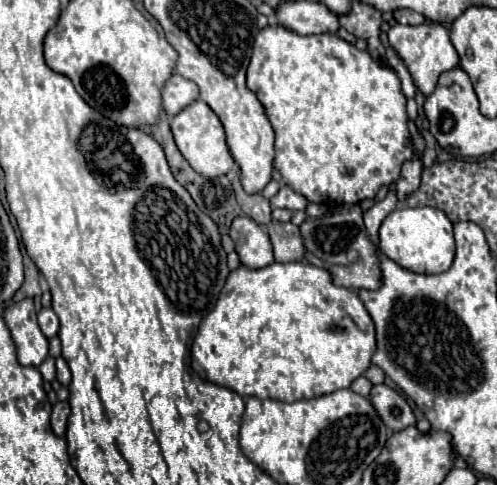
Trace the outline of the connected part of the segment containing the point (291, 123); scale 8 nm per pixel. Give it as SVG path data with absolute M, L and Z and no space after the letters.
M271 23L265 29L261 29L257 33L257 39L253 43L253 53L251 53L251 63L247 69L247 87L249 89L257 89L255 95L257 99L263 103L265 113L271 121L271 127L275 131L275 169L281 173L283 183L287 187L291 187L293 191L305 195L311 203L361 203L363 199L375 199L375 195L379 193L379 189L385 185L389 187L391 183L395 183L399 179L399 171L401 165L405 161L411 161L413 157L413 143L411 143L411 133L407 127L407 113L405 113L405 95L401 91L401 81L397 77L397 73L385 65L379 65L371 59L371 55L367 51L359 51L355 45L343 41L337 35L331 33L321 33L321 35L299 35L291 29L285 29L279 23Z

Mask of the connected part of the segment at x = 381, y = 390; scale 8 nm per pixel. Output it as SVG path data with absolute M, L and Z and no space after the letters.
M375 385L371 391L371 403L381 415L383 423L391 427L393 431L405 429L409 425L415 425L415 415L409 407L409 403L391 387L387 385Z

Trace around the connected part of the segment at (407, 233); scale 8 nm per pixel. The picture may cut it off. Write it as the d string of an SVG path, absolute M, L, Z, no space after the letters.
M403 207L391 211L379 229L379 251L413 273L443 273L455 259L453 223L449 217L435 207Z

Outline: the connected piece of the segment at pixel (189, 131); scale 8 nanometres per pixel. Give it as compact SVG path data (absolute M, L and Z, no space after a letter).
M201 99L193 101L191 105L187 105L183 111L179 111L169 121L171 121L171 131L175 135L175 143L177 143L179 151L181 151L181 155L187 159L187 163L199 175L219 177L219 175L225 175L235 165L229 149L227 149L227 143L225 143L223 125L221 125L219 117L211 111L211 107L205 101L201 101Z

